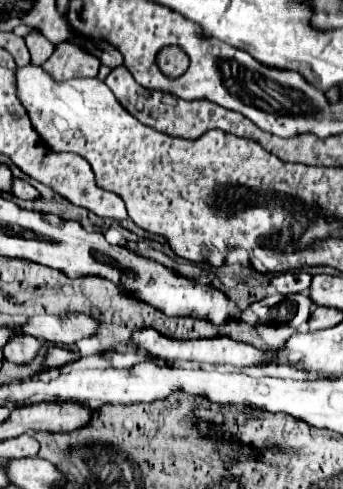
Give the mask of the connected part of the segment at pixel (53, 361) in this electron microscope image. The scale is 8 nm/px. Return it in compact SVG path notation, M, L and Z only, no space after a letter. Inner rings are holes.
M51 347L45 365L47 365L49 369L61 369L61 367L65 367L67 363L73 363L73 361L79 361L79 359L81 359L81 357L79 357L77 353L73 353L73 351Z

